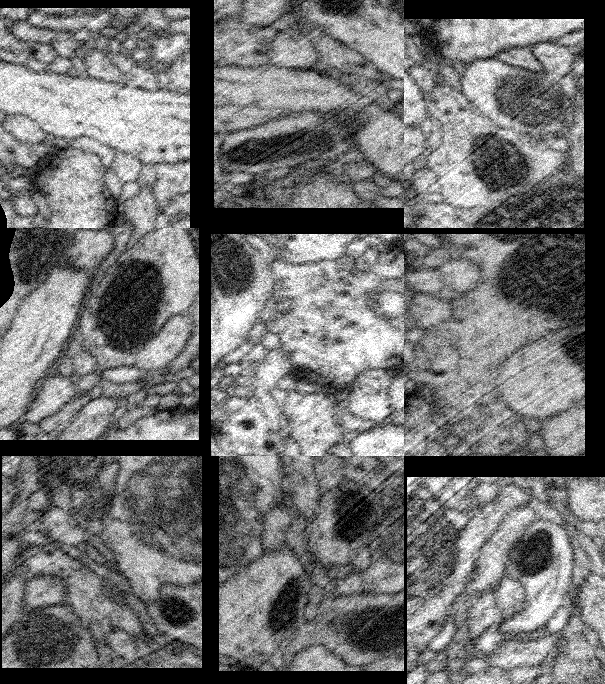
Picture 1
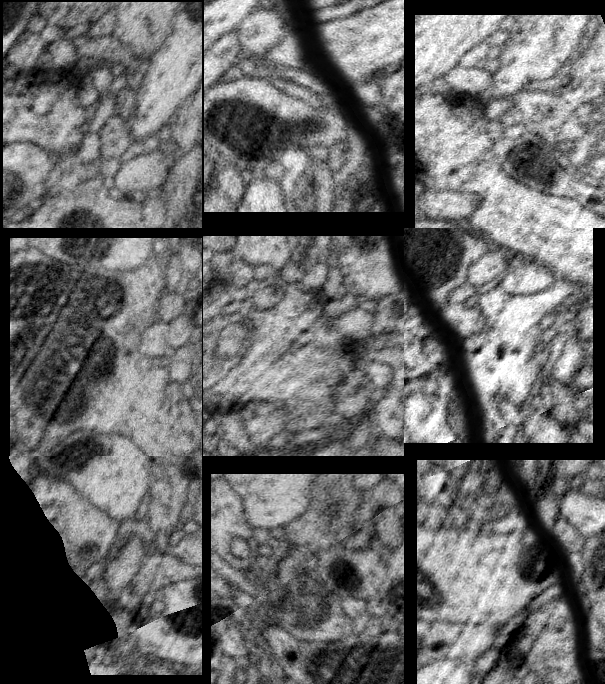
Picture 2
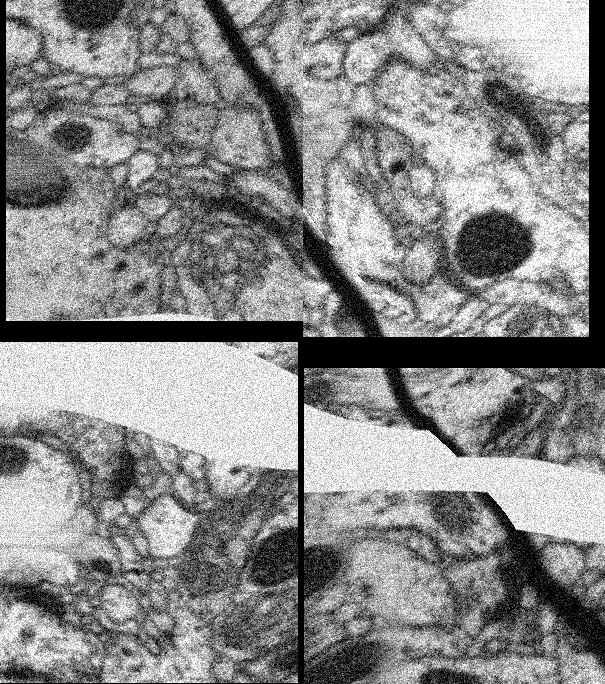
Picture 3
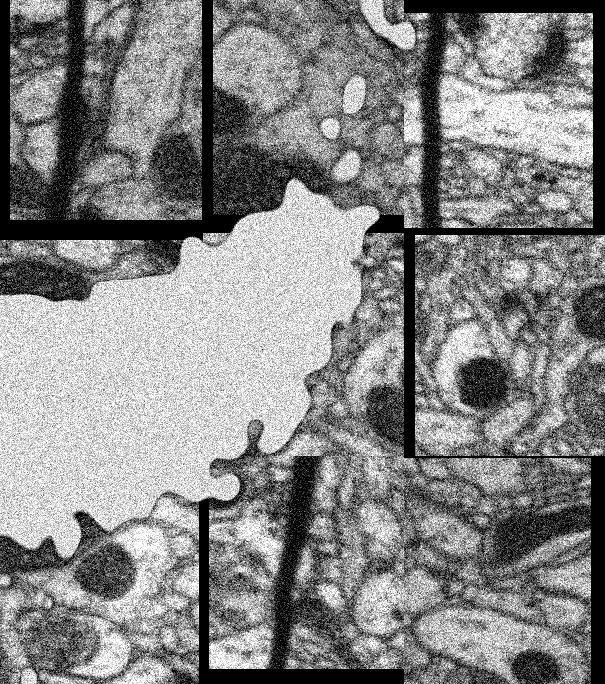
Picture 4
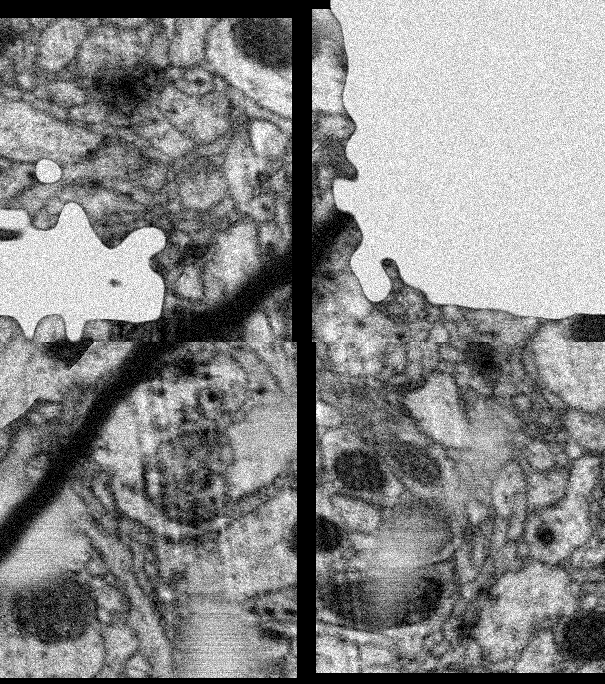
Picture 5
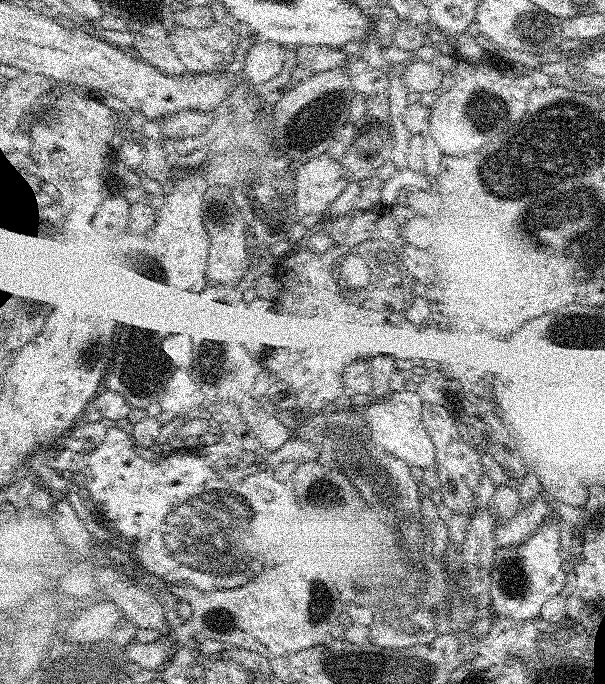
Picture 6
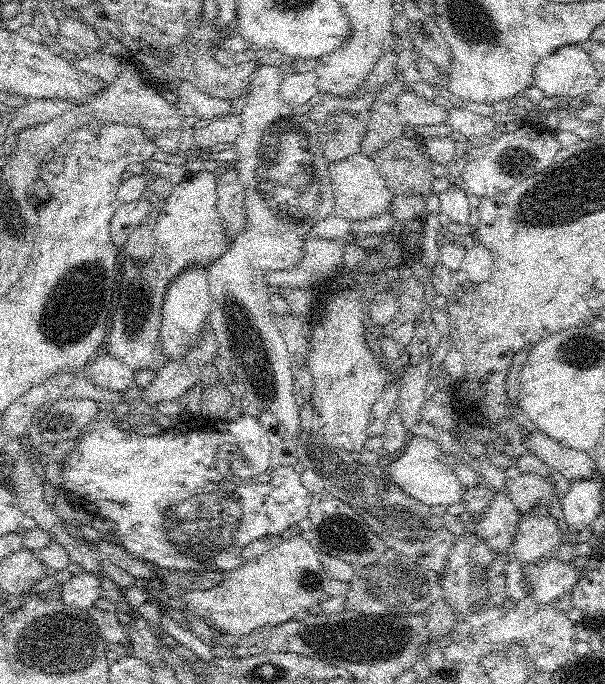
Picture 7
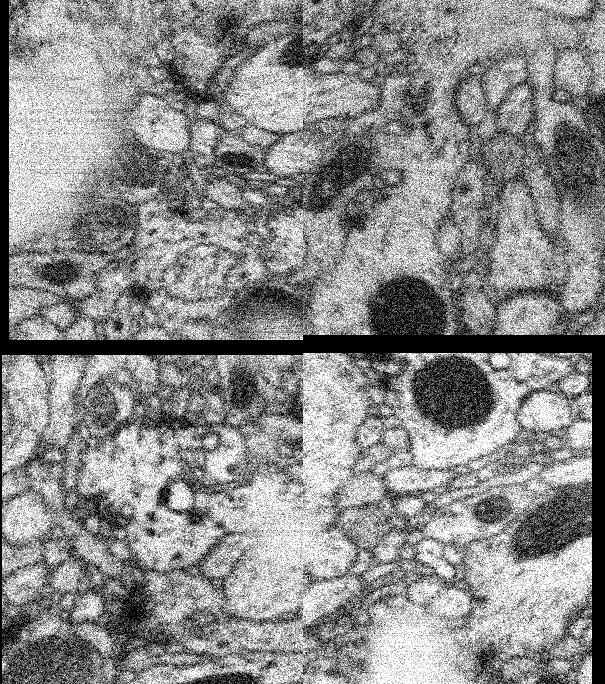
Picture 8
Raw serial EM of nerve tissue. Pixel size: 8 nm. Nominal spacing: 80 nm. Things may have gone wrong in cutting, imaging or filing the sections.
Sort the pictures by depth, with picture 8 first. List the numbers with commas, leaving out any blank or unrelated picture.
8, 3, 7, 5, 6, 2, 4, 1

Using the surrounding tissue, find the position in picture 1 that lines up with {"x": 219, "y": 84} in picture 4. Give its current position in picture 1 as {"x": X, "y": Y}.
{"x": 575, "y": 370}

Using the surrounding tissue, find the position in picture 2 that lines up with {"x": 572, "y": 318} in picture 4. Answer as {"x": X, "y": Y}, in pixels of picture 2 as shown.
{"x": 308, "y": 677}

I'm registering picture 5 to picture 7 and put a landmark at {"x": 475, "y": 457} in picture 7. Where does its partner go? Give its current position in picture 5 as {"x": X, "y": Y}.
{"x": 492, "y": 408}

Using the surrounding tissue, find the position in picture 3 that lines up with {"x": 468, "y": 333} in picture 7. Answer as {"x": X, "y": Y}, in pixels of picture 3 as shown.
{"x": 146, "y": 285}

